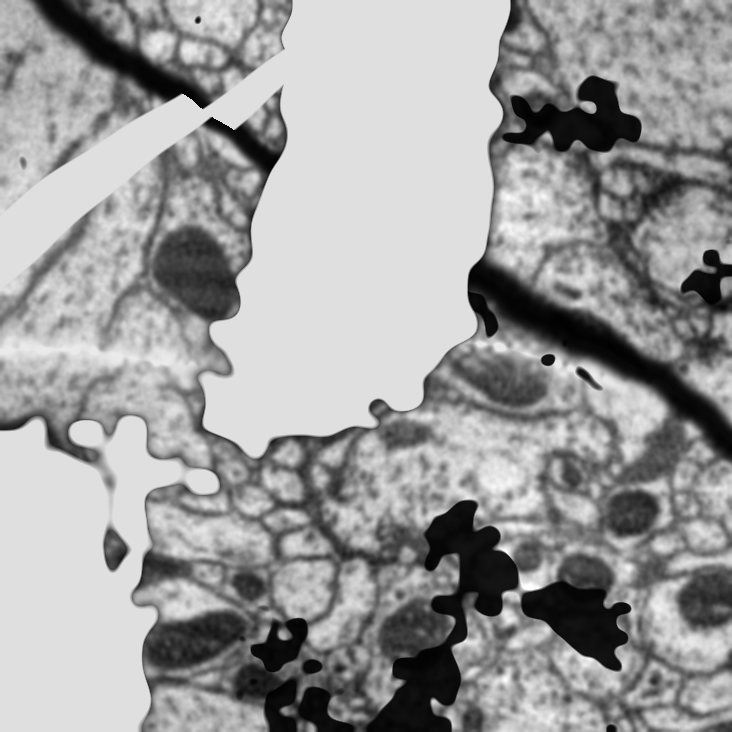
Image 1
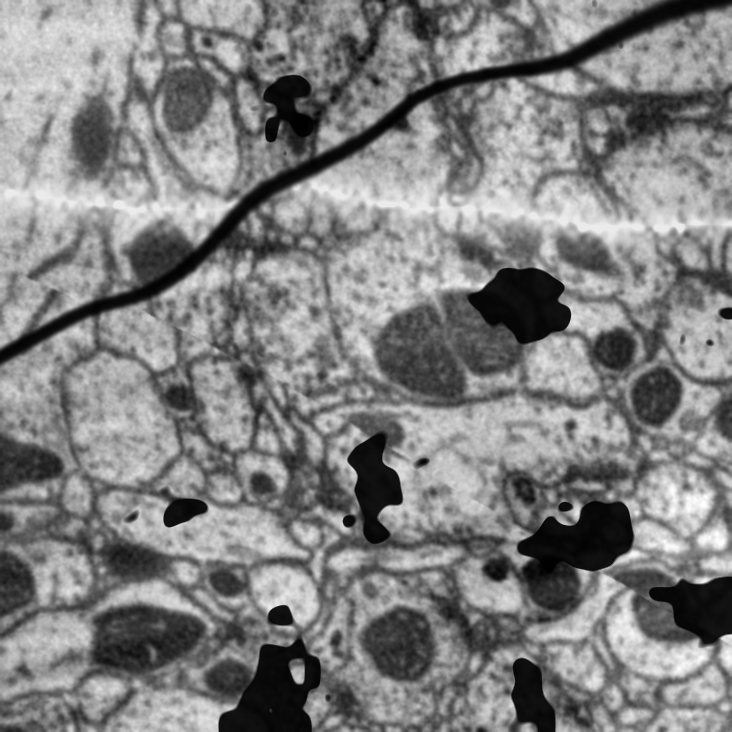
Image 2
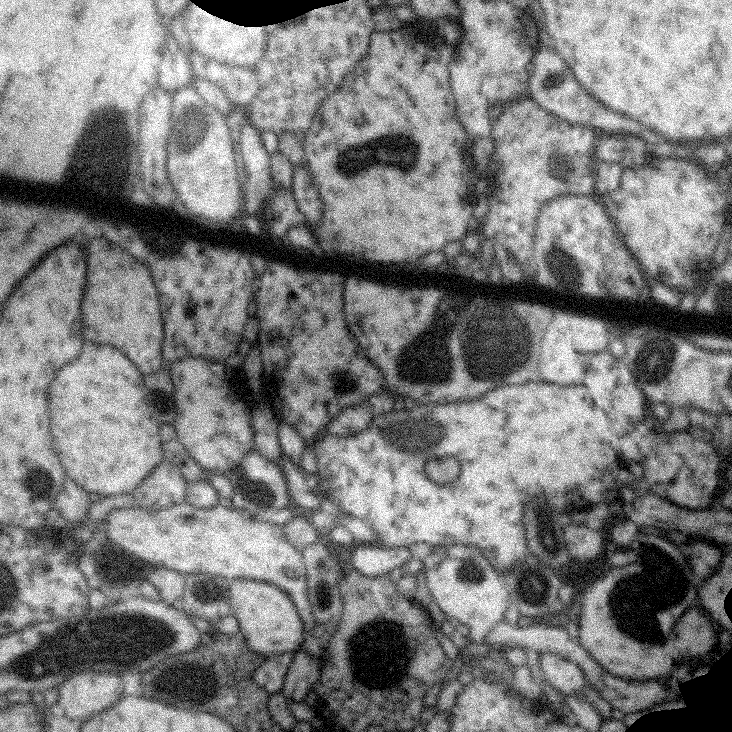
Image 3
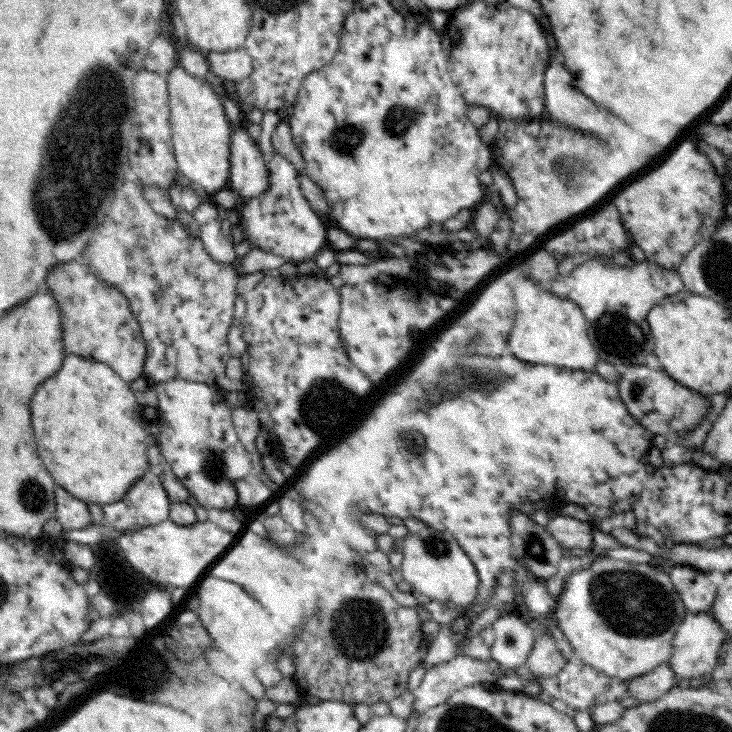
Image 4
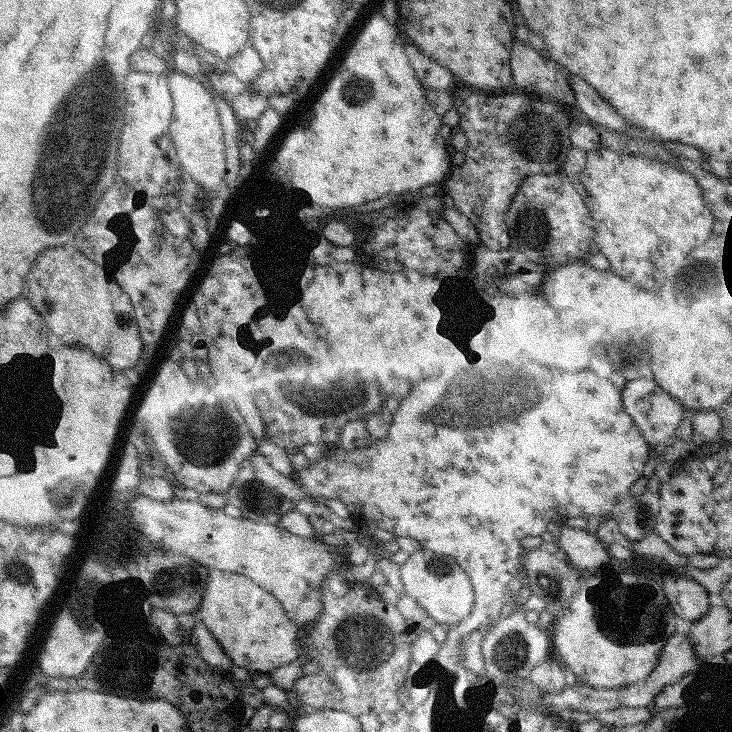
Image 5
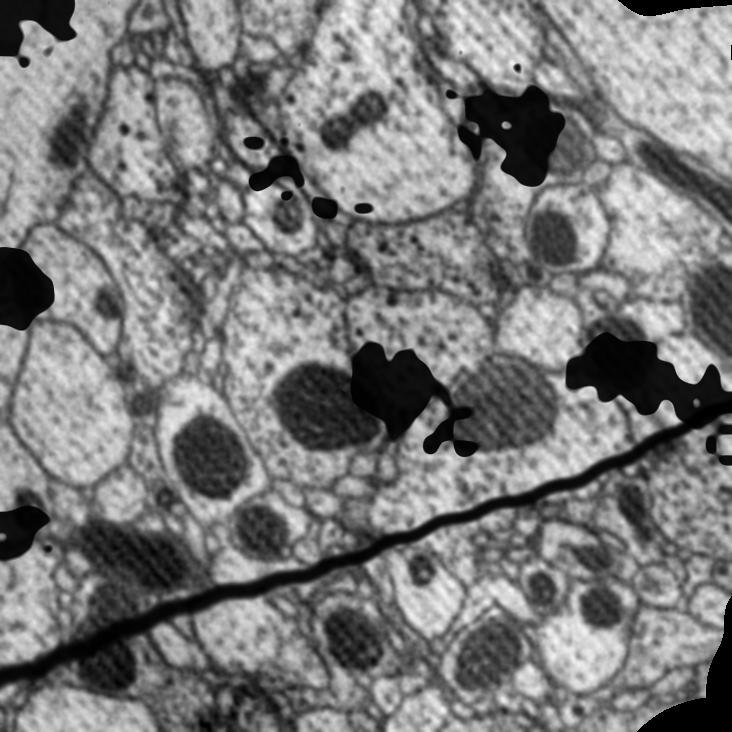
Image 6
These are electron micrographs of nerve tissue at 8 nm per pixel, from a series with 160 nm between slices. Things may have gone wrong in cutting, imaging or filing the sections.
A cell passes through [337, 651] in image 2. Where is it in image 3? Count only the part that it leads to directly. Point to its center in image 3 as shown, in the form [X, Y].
[323, 573]

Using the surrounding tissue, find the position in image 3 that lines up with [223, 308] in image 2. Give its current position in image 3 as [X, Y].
[245, 320]

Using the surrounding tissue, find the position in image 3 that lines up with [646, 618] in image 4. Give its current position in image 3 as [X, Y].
[653, 626]

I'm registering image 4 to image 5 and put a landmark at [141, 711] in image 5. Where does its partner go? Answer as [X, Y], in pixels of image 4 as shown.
[129, 717]

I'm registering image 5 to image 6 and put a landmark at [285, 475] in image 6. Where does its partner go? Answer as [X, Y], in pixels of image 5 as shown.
[279, 451]

